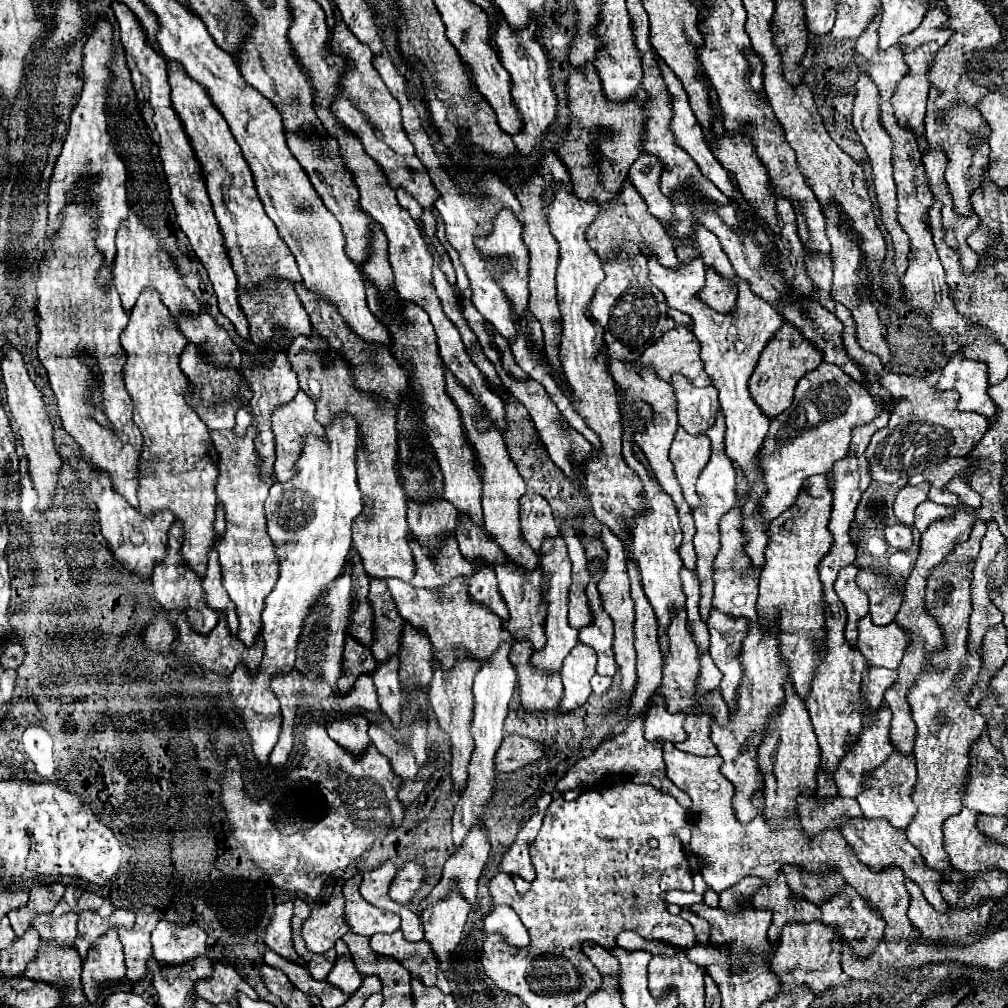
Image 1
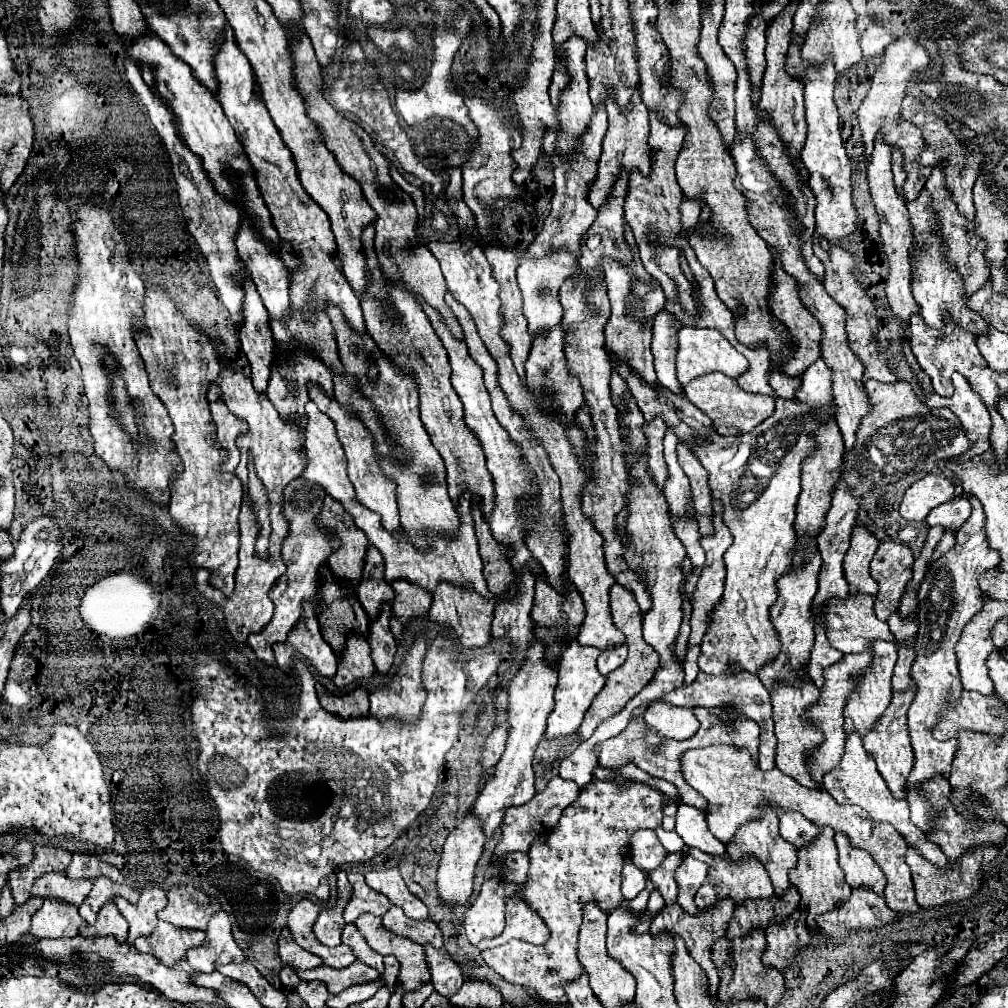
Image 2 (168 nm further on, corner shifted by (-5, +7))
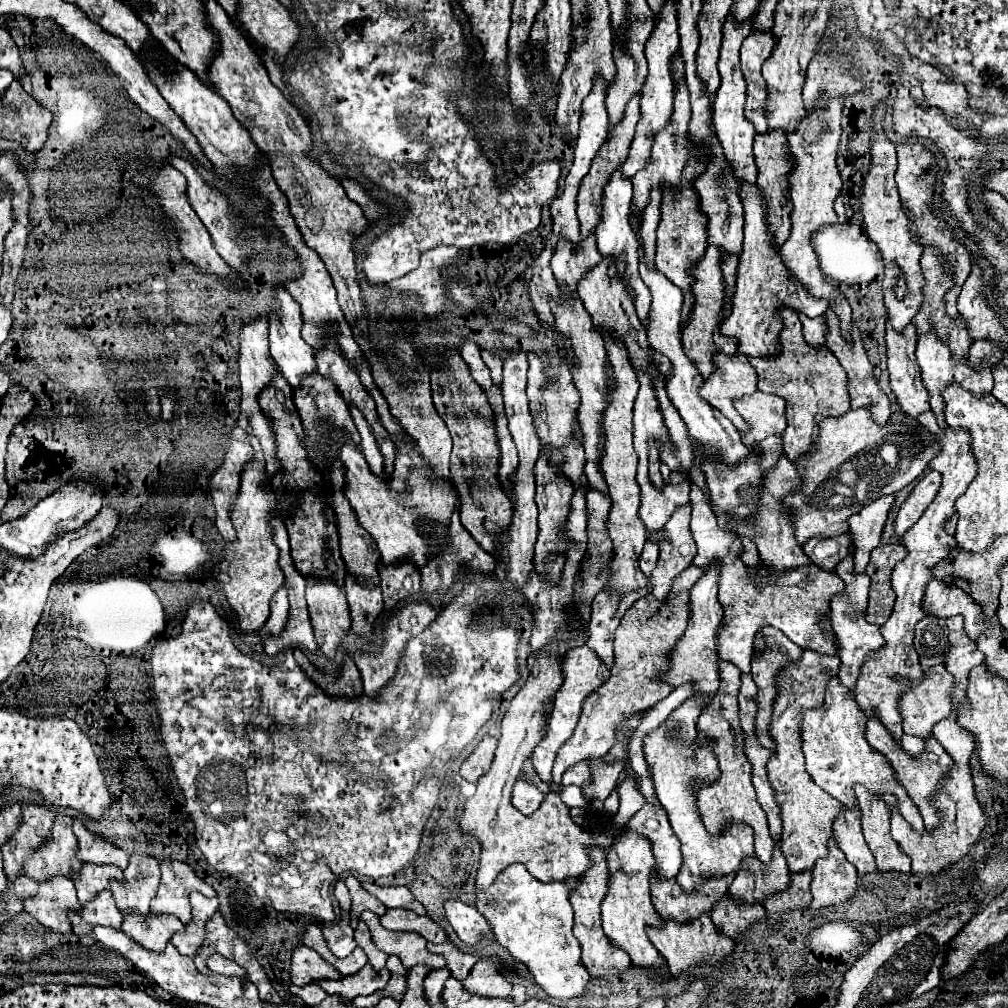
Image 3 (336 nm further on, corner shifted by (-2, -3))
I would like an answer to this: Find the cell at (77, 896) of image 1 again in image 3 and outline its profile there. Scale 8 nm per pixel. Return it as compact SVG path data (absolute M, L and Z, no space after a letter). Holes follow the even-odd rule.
M75 818L73 832L79 840L79 852L77 852L79 862L113 862L121 870L127 866L129 854L111 844L103 834L93 834L91 830L87 830L81 818Z

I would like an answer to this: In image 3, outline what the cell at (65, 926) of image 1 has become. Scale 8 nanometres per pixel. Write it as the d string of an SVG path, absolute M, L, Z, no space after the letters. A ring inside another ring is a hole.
M59 810L55 814L53 830L47 840L25 858L25 874L31 874L31 878L37 882L51 878L53 874L69 876L69 870L73 870L77 862L77 838L71 830L71 824L73 818L67 812Z

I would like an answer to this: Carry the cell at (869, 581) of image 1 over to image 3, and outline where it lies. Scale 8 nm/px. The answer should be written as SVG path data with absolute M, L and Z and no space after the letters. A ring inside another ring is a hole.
M879 544L871 552L871 560L867 564L867 574L871 576L869 604L865 610L865 620L877 626L883 626L893 610L895 592L891 588L891 572L901 558L905 558L907 548L903 544Z

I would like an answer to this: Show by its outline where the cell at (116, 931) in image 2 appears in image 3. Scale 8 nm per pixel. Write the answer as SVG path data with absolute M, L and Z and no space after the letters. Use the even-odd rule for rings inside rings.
M103 890L93 900L83 904L79 912L70 911L69 916L75 916L73 917L73 921L77 922L76 924L73 922L73 932L75 934L91 934L91 928L95 924L117 926L117 930L121 928L121 912L115 906L111 890Z

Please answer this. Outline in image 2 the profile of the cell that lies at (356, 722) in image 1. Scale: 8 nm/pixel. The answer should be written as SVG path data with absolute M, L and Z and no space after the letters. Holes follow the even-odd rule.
M316 684L316 690L318 690L318 698L320 698L320 704L324 706L324 710L328 710L330 714L334 712L336 716L340 718L358 718L358 716L368 716L368 692L364 686L352 690L350 694L346 696L332 696L328 694L328 690L322 686L322 684Z

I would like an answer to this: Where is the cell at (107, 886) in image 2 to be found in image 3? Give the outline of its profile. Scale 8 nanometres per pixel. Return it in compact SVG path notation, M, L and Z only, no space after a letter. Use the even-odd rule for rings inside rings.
M83 862L79 872L71 872L71 878L77 888L79 902L85 904L85 902L89 902L89 898L97 896L97 892L109 888L109 878L123 880L123 872L115 864Z

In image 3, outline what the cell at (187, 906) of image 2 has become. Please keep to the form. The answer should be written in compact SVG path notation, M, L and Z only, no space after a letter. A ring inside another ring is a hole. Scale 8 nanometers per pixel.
M163 860L161 884L151 900L151 910L155 914L177 914L177 918L185 924L191 918L189 892L193 890L199 890L205 896L215 896L215 890L205 884L205 880L201 880L187 862Z

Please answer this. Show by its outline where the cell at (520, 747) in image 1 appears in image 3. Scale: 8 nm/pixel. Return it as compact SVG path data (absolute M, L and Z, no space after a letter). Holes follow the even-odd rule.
M485 736L475 752L461 764L459 774L467 780L467 782L477 782L491 766L493 756L495 756L495 748L497 748L497 740L493 736Z

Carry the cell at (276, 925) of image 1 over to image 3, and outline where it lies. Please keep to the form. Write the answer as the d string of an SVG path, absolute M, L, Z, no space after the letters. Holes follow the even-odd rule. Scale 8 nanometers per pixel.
M303 946L293 952L291 982L295 986L307 986L317 980L341 980L341 974L329 966L315 950Z

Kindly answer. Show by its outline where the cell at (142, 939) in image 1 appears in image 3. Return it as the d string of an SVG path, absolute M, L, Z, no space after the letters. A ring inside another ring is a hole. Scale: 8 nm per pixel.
M133 852L133 856L129 858L129 866L123 870L123 876L125 876L123 882L117 882L115 878L111 878L111 884L109 884L109 890L113 890L113 898L117 902L117 908L129 910L133 914L149 914L149 902L159 886L159 862L157 862L157 858L143 854L143 852Z

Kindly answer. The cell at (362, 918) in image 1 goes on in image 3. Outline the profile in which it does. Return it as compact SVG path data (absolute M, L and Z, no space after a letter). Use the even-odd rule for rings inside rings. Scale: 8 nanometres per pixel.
M347 876L347 878L345 878L345 884L347 884L347 888L349 888L349 892L351 892L351 898L353 898L353 906L351 906L351 926L353 926L353 928L359 924L359 916L361 916L363 910L371 910L371 912L375 912L377 916L385 914L385 910L387 910L385 904L379 902L379 900L375 900L375 898L361 886L361 882L359 882L355 876Z

